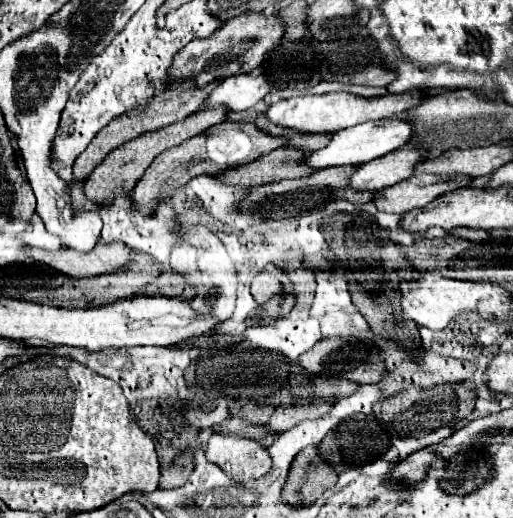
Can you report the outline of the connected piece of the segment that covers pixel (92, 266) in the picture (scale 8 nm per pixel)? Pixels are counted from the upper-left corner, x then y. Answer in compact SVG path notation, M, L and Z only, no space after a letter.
M98 241L96 249L90 253L76 253L76 251L64 249L62 253L56 253L56 255L50 255L50 253L44 255L44 253L34 251L32 257L38 263L46 263L66 275L80 277L80 279L92 279L98 275L113 273L122 267L131 251L131 248L124 243L104 244Z

